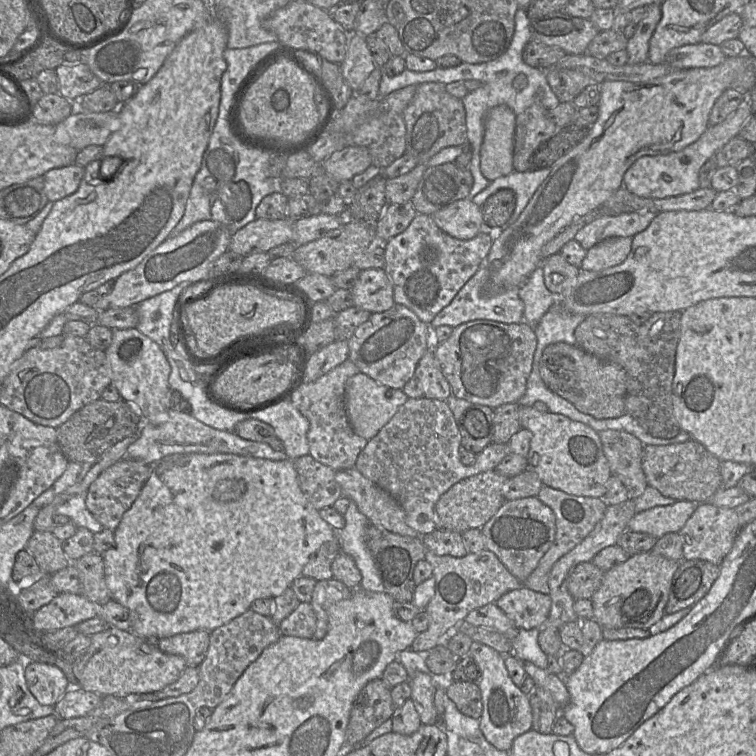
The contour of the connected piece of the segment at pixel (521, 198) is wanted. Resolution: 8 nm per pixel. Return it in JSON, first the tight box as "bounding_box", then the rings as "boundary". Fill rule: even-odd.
{"bounding_box":[472,167,551,225],"boundary":[[[551,167],[526,172],[513,171],[509,175],[498,178],[479,192],[472,201],[482,207],[485,201],[500,189],[511,189],[516,195],[516,208],[506,225],[514,223],[524,210],[535,191],[549,176]]]}

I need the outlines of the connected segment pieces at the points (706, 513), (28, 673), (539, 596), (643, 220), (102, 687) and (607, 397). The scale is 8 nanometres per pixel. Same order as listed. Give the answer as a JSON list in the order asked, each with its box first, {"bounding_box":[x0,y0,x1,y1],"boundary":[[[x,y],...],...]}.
[{"bounding_box":[678,501,741,565],"boundary":[[[707,501],[699,503],[678,532],[683,537],[683,559],[699,559],[721,565],[723,559],[732,549],[741,528],[735,509],[718,507]]]},{"bounding_box":[25,661,71,706],"boundary":[[[26,661],[25,680],[35,699],[44,706],[55,706],[71,689],[65,674],[58,667],[47,663]]]},{"bounding_box":[495,586,551,630],"boundary":[[[524,586],[506,592],[495,603],[518,629],[526,630],[543,627],[551,609],[549,594]]]},{"bounding_box":[574,213,657,250],"boundary":[[[624,213],[617,216],[604,216],[580,229],[574,240],[588,250],[605,239],[612,237],[634,237],[644,231],[657,213]]]},{"bounding_box":[72,627,186,697],"boundary":[[[110,627],[91,636],[90,646],[72,666],[78,686],[103,697],[158,692],[180,677],[186,662],[179,655],[162,652],[147,638],[139,637],[130,630]]]},{"bounding_box":[539,342,627,419],"boundary":[[[564,342],[548,345],[539,363],[539,374],[546,387],[595,419],[618,418],[626,413],[627,376],[617,364],[600,360],[577,345]]]}]

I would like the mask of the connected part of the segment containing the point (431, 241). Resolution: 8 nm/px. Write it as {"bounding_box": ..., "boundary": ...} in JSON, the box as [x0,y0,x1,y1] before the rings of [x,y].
{"bounding_box":[383,213,493,324],"boundary":[[[418,213],[404,232],[383,243],[384,270],[393,284],[395,303],[406,306],[430,324],[478,271],[493,242],[485,233],[470,240],[454,238],[443,232],[430,215]]]}

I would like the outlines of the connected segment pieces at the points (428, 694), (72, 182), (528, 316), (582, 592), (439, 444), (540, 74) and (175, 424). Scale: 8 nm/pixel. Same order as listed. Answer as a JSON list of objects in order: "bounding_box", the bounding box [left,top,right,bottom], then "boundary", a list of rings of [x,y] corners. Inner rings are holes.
[{"bounding_box":[408,671,447,725],"boundary":[[[419,671],[408,680],[411,688],[411,699],[423,725],[438,724],[433,696],[437,685],[442,682],[442,678],[447,677],[434,677]]]},{"bounding_box":[44,164,85,202],"boundary":[[[72,164],[66,167],[52,169],[44,177],[44,192],[48,201],[56,202],[73,194],[79,187],[84,176],[85,167]]]},{"bounding_box":[519,266,558,327],"boundary":[[[542,266],[537,267],[520,286],[519,296],[524,303],[523,321],[532,327],[536,326],[558,299],[545,286]]]},{"bounding_box":[568,561,605,599],"boundary":[[[592,561],[577,564],[568,577],[568,591],[577,599],[591,599],[602,583],[605,571]]]},{"bounding_box":[355,398,510,536],"boundary":[[[409,398],[379,433],[368,440],[365,448],[358,455],[355,468],[389,493],[403,508],[407,525],[423,536],[437,529],[435,505],[442,494],[462,479],[494,470],[510,453],[508,444],[492,442],[477,454],[473,464],[464,465],[459,458],[459,448],[459,428],[447,402],[429,398]]]},{"bounding_box":[379,8,560,151],"boundary":[[[518,8],[515,14],[515,30],[512,41],[507,51],[495,60],[471,64],[462,62],[460,65],[450,68],[436,68],[426,72],[415,72],[409,69],[404,69],[400,74],[390,77],[385,73],[382,74],[379,94],[380,97],[385,97],[388,94],[401,89],[408,85],[419,85],[427,82],[437,82],[450,84],[456,81],[477,80],[480,82],[480,87],[470,91],[464,96],[461,101],[466,113],[467,126],[467,144],[471,151],[480,150],[484,136],[484,120],[487,112],[496,106],[506,105],[513,110],[515,115],[523,113],[534,102],[534,96],[538,89],[543,90],[542,104],[547,110],[556,108],[560,101],[550,88],[545,71],[534,68],[526,64],[522,59],[522,53],[525,45],[532,39],[530,31],[530,21],[524,8]],[[518,74],[524,74],[527,77],[527,86],[523,90],[516,90],[513,87],[513,80]]]},{"bounding_box":[122,409,288,464],"boundary":[[[169,409],[167,412],[168,420],[159,425],[153,425],[142,417],[141,436],[128,447],[125,457],[122,459],[134,459],[146,464],[154,464],[166,456],[183,453],[227,453],[274,461],[288,459],[285,452],[273,450],[268,443],[245,440],[234,432],[212,428],[193,415],[181,411]]]}]

